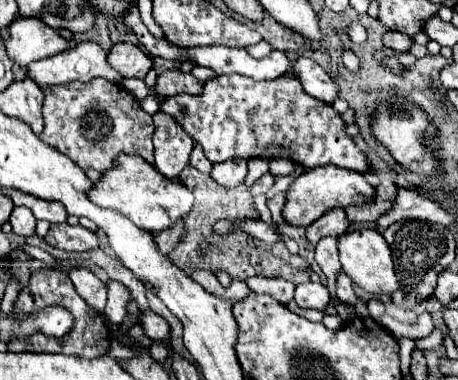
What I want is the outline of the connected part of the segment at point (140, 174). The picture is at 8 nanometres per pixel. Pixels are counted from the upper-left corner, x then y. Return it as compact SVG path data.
M120 154L114 170L104 172L104 180L98 182L90 192L90 200L102 208L114 208L126 214L136 226L158 234L174 228L178 220L192 210L194 196L190 190L186 190L186 186L182 186L182 182L168 180L144 158Z

